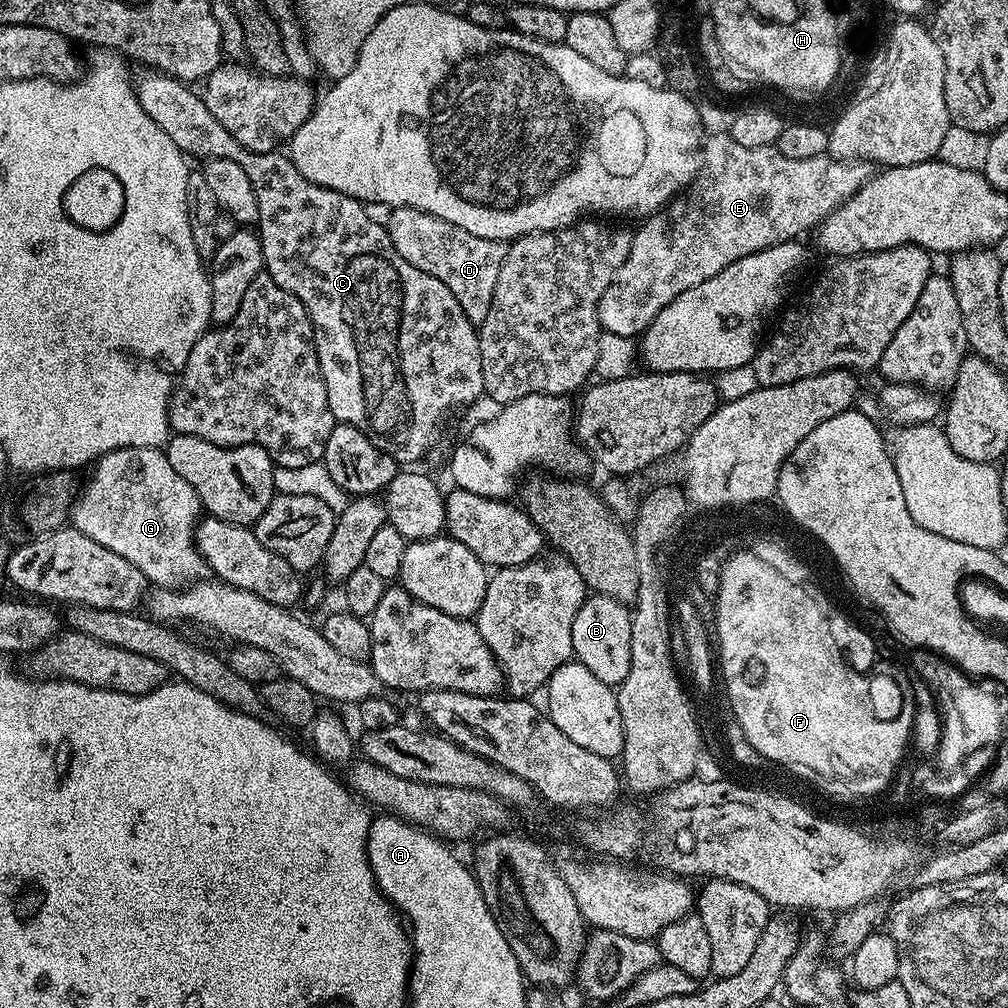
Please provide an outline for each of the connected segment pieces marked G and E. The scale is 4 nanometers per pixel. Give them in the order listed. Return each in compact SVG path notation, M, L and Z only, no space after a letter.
M119 448L107 452L91 465L92 473L88 481L83 481L76 501L72 504L70 517L71 527L86 534L86 538L94 538L98 546L106 546L106 550L114 550L114 554L122 554L126 562L138 566L142 570L145 581L159 588L179 588L199 581L205 575L206 565L196 549L196 526L202 516L200 499L170 466L167 451L159 448Z
M731 134L709 135L702 144L702 160L704 165L699 174L683 193L632 232L630 254L618 274L614 274L614 282L606 286L606 294L602 294L596 308L603 331L639 337L654 322L658 310L670 306L682 290L722 274L726 266L734 266L746 254L800 238L807 228L815 229L834 209L845 204L874 175L873 165L866 160L837 160L828 154L818 158L786 158L775 146L738 146Z

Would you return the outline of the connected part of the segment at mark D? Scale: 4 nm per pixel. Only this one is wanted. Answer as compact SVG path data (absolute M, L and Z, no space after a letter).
M394 208L388 212L388 237L392 240L392 248L410 262L410 266L418 266L426 274L438 278L438 282L446 282L450 294L458 298L466 318L470 322L479 325L490 314L490 306L494 298L494 286L498 282L498 270L502 270L502 262L508 253L508 244L502 240L483 240L470 230L462 230L462 226L454 226L454 222L446 222L434 214L426 214L417 208Z

